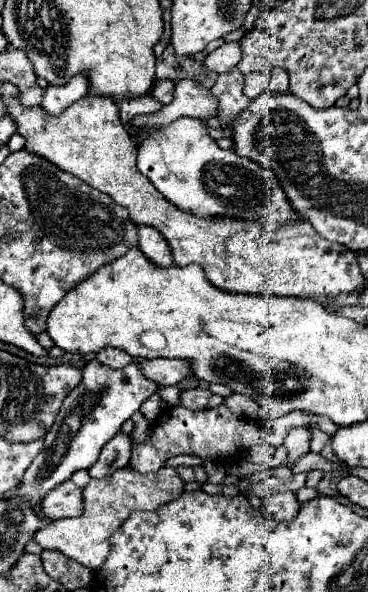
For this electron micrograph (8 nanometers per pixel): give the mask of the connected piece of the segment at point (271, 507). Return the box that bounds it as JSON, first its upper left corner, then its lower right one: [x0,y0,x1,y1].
[261,492,299,522]

